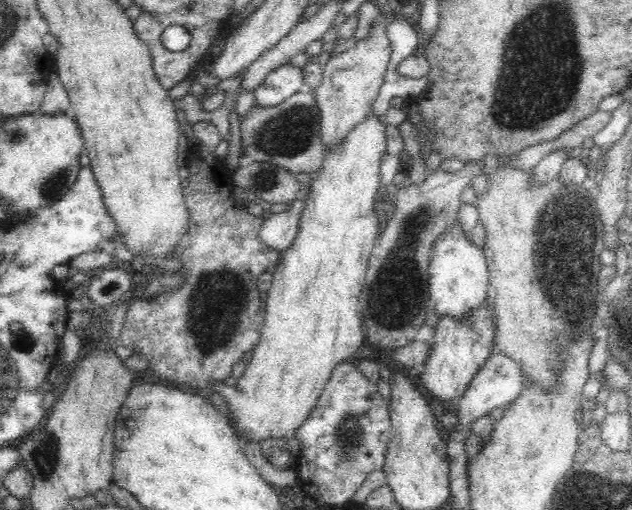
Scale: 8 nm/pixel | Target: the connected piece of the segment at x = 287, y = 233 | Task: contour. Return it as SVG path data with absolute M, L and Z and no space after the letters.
M295 198L294 200L285 203L286 208L280 213L271 214L271 216L263 222L261 229L259 230L259 239L263 244L279 251L287 250L295 241L296 235L299 231L300 219L302 211L304 210L306 200L301 198Z

